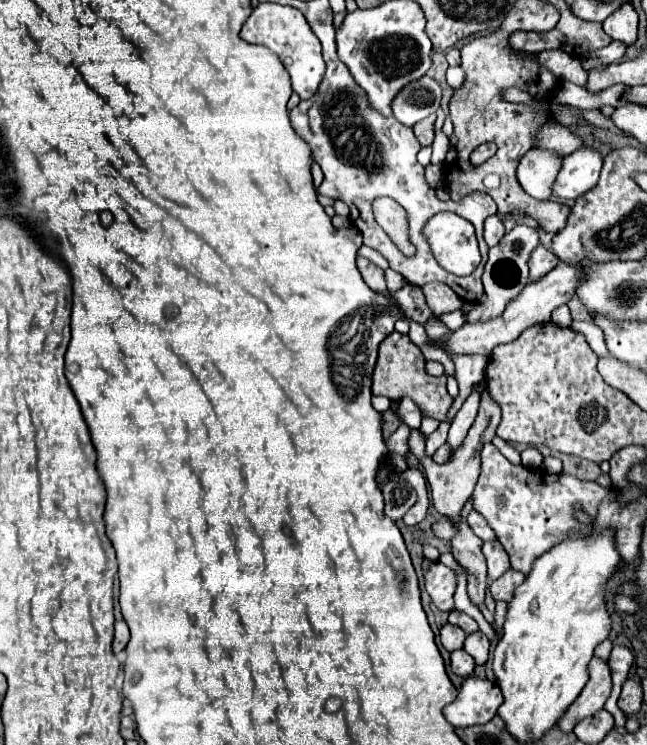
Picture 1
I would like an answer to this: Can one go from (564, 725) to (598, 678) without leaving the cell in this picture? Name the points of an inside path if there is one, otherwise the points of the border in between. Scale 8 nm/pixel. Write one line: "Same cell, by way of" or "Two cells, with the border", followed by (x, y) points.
Same cell, by way of (580, 702)

